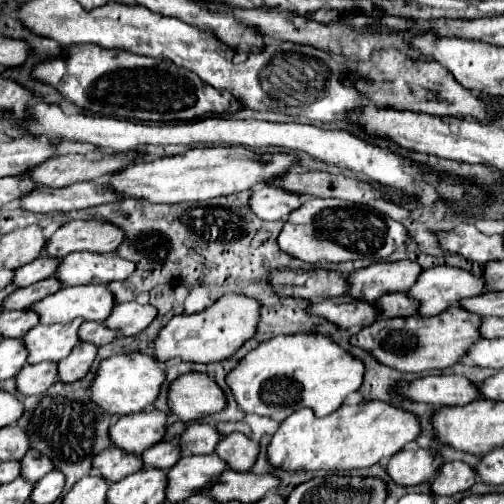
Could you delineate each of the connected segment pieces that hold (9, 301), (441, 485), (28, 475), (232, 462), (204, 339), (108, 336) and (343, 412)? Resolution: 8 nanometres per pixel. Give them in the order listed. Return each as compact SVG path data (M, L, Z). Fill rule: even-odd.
M46 278L46 280L36 282L32 286L20 288L4 300L4 310L26 310L34 302L40 302L42 298L58 292L60 288L62 288L62 284L56 278Z
M446 462L438 476L432 482L432 492L440 496L452 496L458 492L466 492L476 484L474 468L466 462Z
M30 450L22 460L22 476L30 482L38 482L44 474L54 470L54 462L46 458L44 454L38 454L38 450Z
M234 432L234 434L224 436L224 440L216 448L216 454L224 462L228 462L232 470L246 472L254 466L260 454L260 444L242 432Z
M224 294L202 312L174 316L154 340L154 356L158 362L166 362L174 356L180 356L184 362L202 362L202 364L226 360L234 356L234 352L246 340L254 336L254 330L258 330L260 308L262 304L256 302L256 298L244 294Z
M84 322L80 328L80 340L96 346L104 346L108 342L114 342L116 338L120 338L118 330L106 328L102 322Z
M364 400L360 404L344 404L340 406L334 414L318 418L314 416L312 410L296 410L292 416L288 416L276 434L272 436L272 442L268 446L268 458L270 464L276 468L284 470L296 470L296 468L306 468L306 470L338 470L338 472L350 472L356 468L366 468L382 460L390 460L398 450L402 450L406 444L414 442L420 436L420 418L414 412L402 410L390 402L382 400Z

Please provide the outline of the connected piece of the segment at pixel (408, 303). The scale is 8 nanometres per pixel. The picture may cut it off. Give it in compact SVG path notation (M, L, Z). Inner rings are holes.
M384 294L378 300L378 308L380 308L380 318L394 318L394 316L412 316L418 312L418 304L414 302L414 298L406 296L406 294Z

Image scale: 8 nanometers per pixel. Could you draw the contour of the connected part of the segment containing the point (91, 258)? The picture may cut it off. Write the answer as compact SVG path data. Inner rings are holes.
M74 252L68 254L56 270L56 278L64 286L76 284L104 284L114 280L126 280L134 272L134 262L120 258L118 254L90 254Z

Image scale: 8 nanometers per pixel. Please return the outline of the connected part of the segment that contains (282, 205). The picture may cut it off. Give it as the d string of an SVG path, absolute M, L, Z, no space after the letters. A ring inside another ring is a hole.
M260 184L252 190L250 208L262 220L284 220L290 210L298 210L302 206L302 196L282 190L272 184Z

